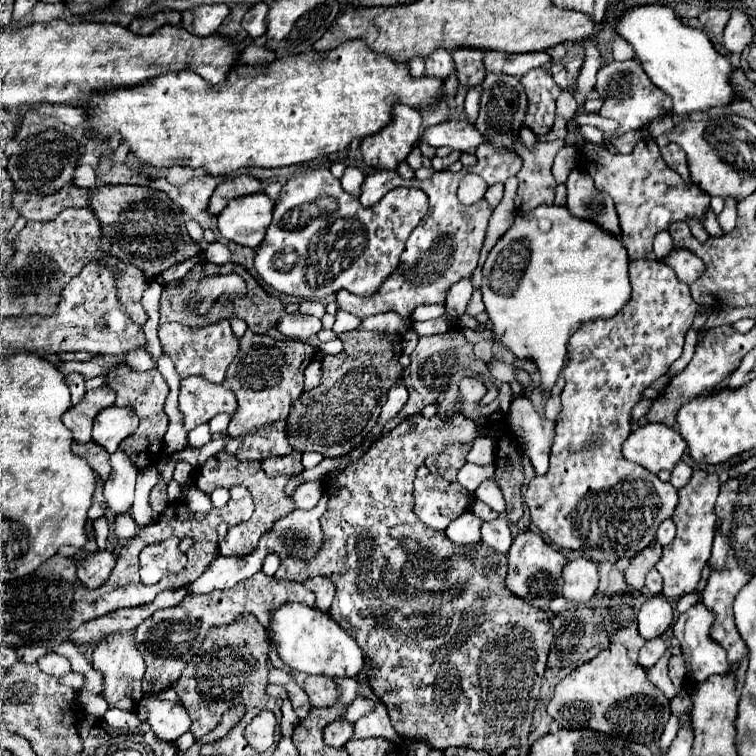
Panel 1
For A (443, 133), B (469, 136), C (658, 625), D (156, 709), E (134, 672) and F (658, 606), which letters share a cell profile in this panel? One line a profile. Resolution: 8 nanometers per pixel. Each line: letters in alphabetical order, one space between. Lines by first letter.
A B
C F
D
E

